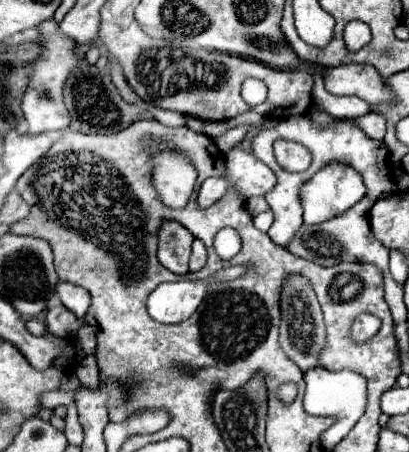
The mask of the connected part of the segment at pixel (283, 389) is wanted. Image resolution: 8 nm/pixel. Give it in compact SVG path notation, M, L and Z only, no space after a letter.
M283 383L279 389L277 389L277 399L285 405L293 403L293 399L297 397L297 385L295 383Z

